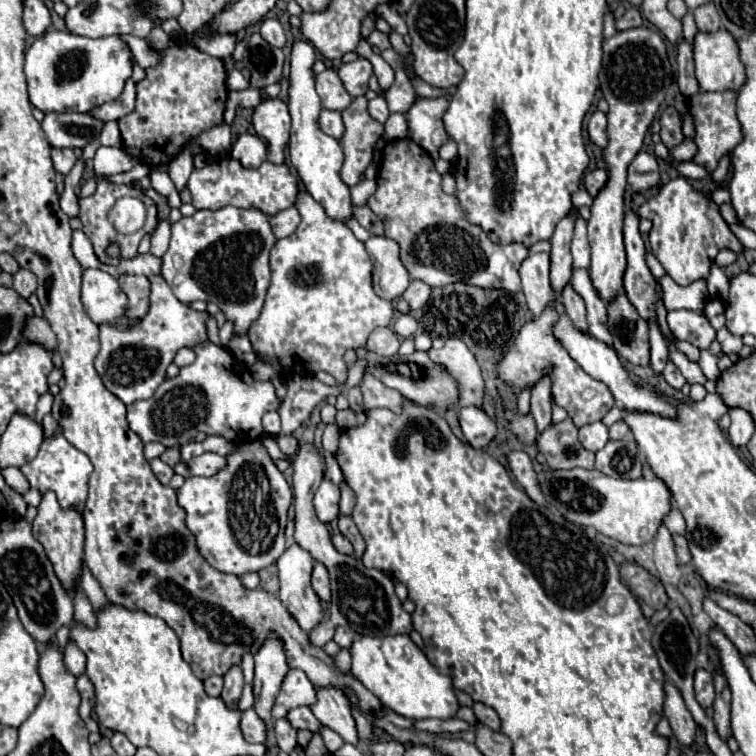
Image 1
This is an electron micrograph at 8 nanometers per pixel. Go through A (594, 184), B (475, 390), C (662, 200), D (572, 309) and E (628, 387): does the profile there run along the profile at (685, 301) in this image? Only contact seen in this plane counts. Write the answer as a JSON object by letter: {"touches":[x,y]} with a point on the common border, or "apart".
{"A":"apart","B":"apart","C":{"touches":[683,285]},"D":"apart","E":"apart"}

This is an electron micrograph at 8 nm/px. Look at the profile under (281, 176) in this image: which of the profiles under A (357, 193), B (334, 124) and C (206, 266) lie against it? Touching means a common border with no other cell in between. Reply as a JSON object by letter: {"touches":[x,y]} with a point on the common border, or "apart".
{"A":"apart","B":"apart","C":{"touches":[236,207]}}

